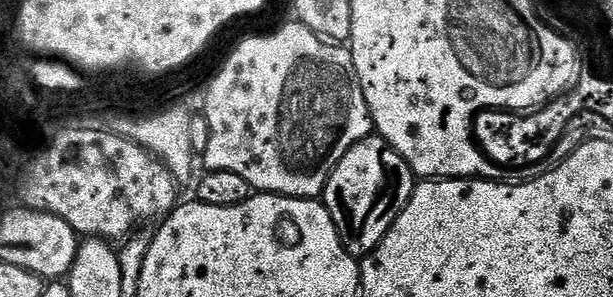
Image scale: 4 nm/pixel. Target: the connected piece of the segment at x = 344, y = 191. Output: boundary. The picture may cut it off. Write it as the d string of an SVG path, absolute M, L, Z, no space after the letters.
M371 136L357 142L343 156L340 164L336 164L336 168L330 173L330 179L326 182L324 191L324 205L336 224L338 235L342 237L346 251L355 256L373 254L375 248L384 240L386 233L394 227L395 220L408 204L408 200L414 195L415 185L414 171L400 156L400 152L396 152L383 138Z

